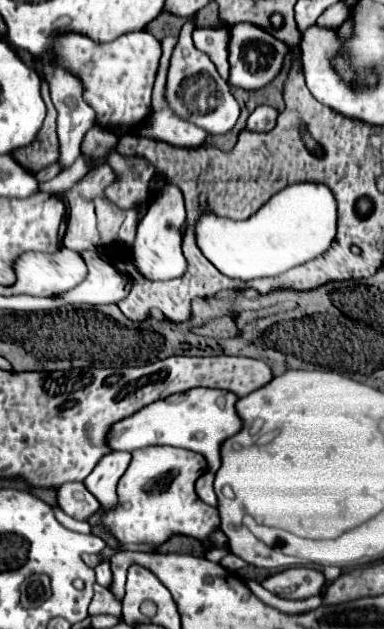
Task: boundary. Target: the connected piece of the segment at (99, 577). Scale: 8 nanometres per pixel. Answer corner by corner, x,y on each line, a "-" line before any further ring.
100,561
94,571
96,574
96,583
100,583
102,587
110,587
112,573
110,573
110,567
108,567
108,561

